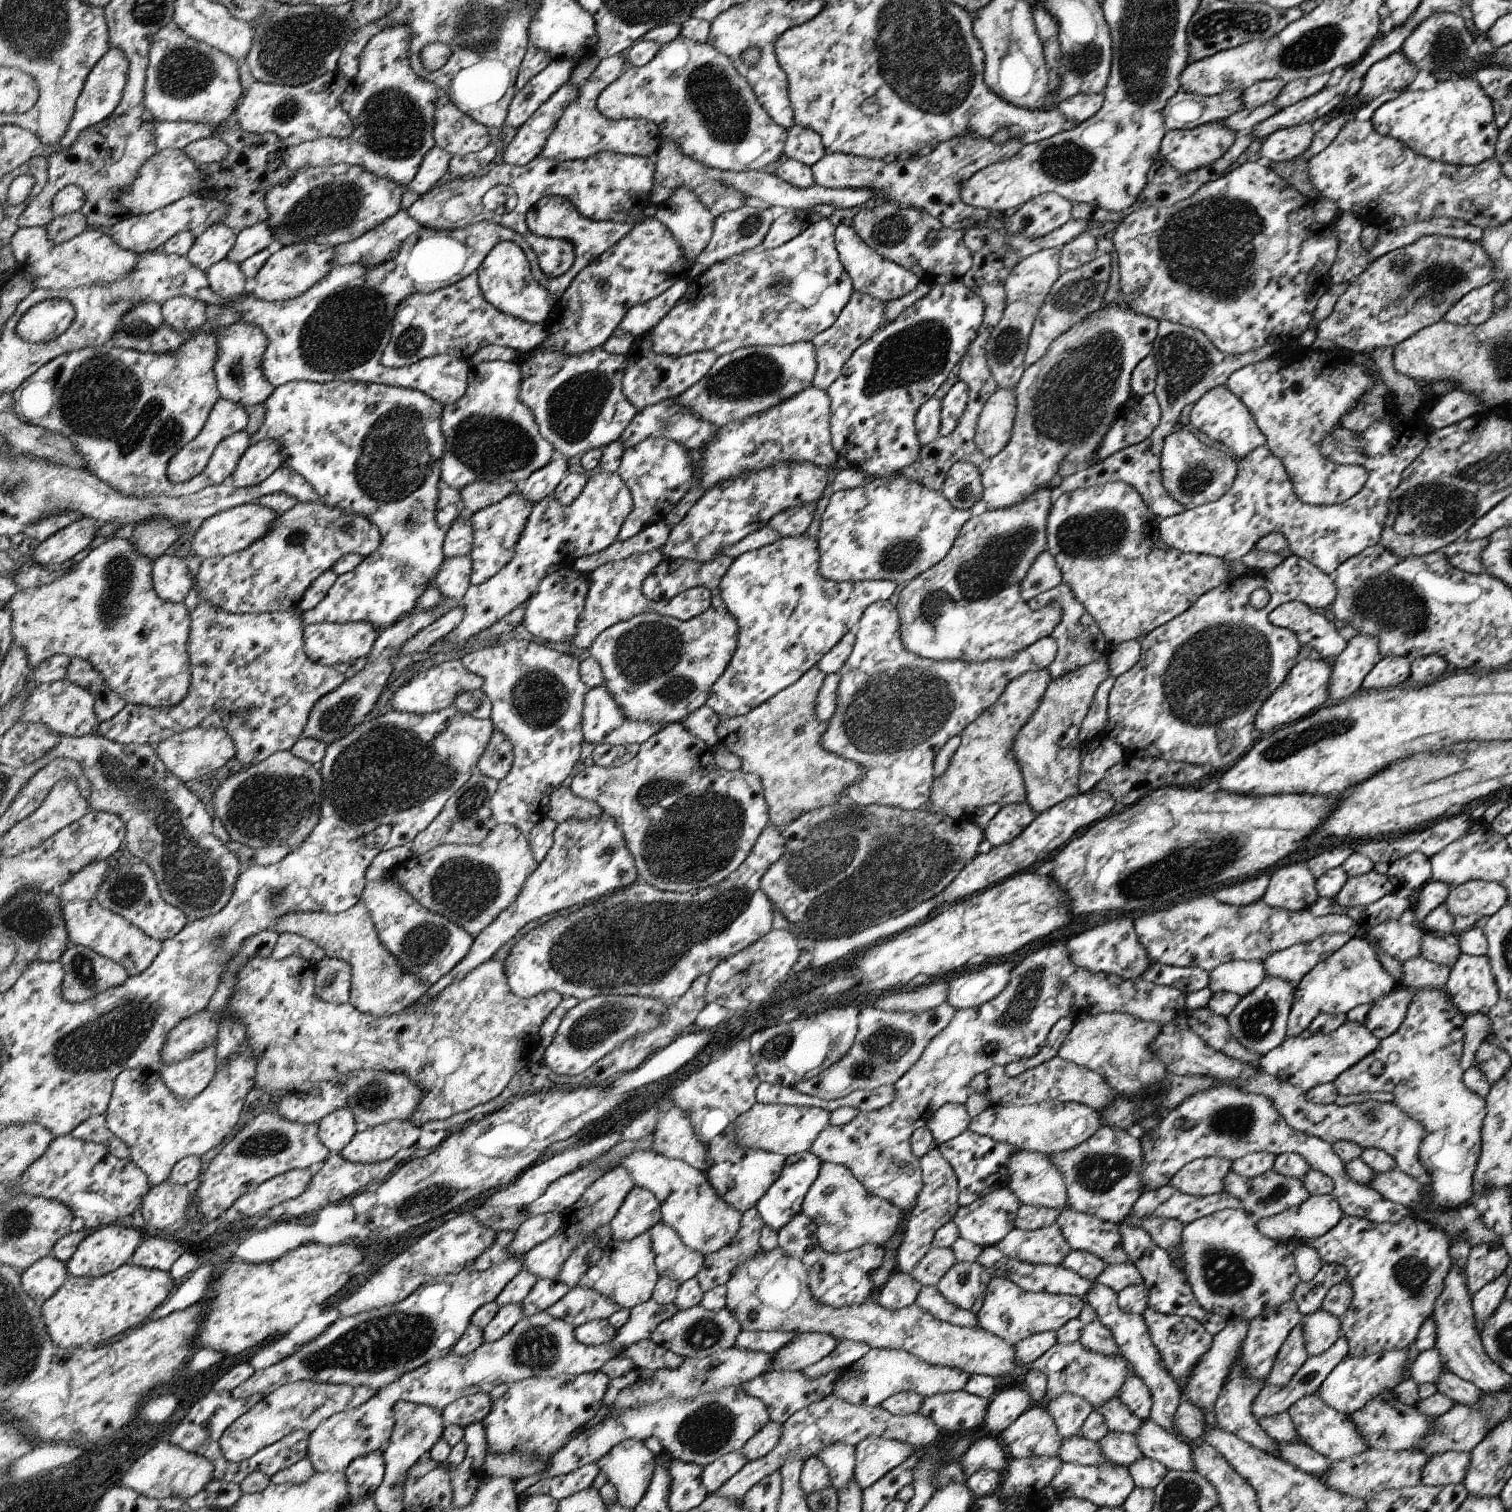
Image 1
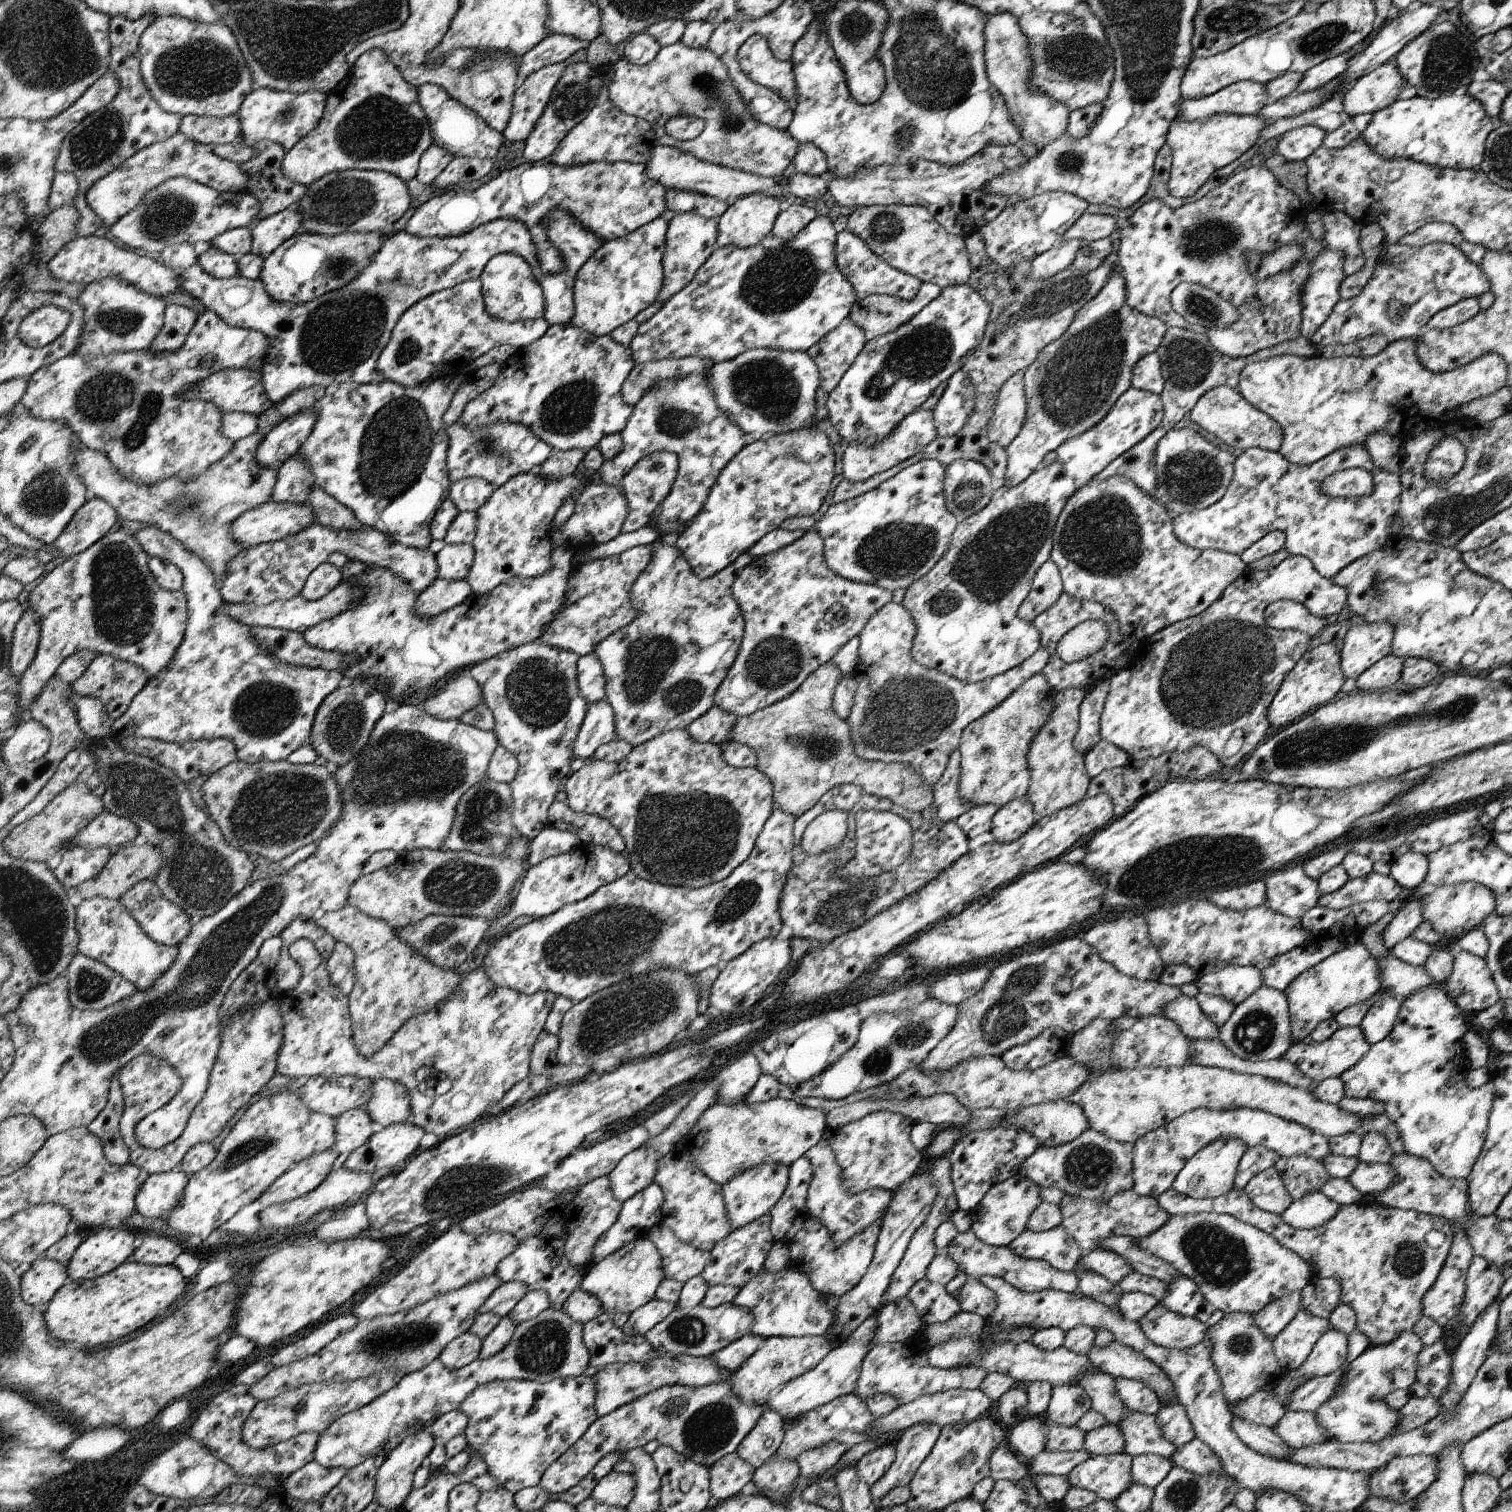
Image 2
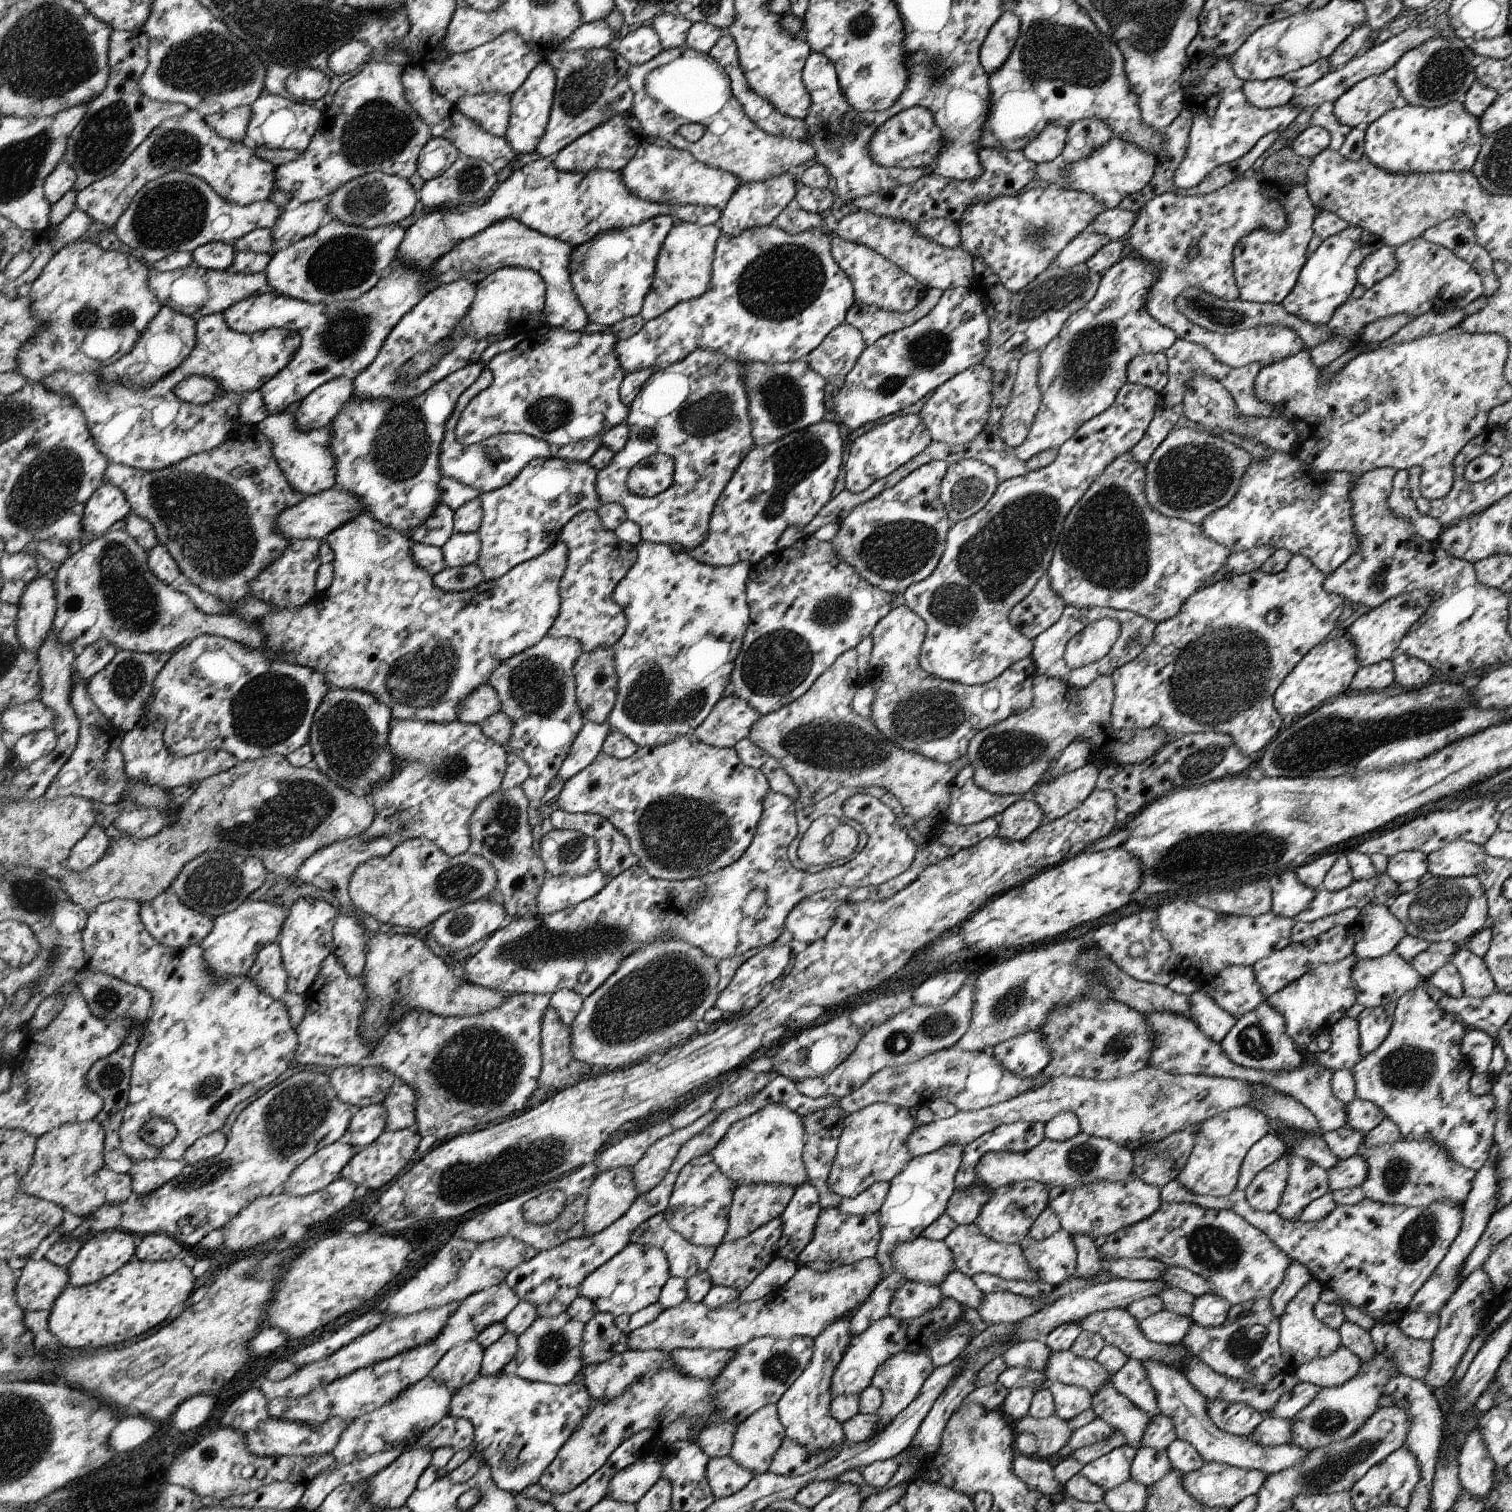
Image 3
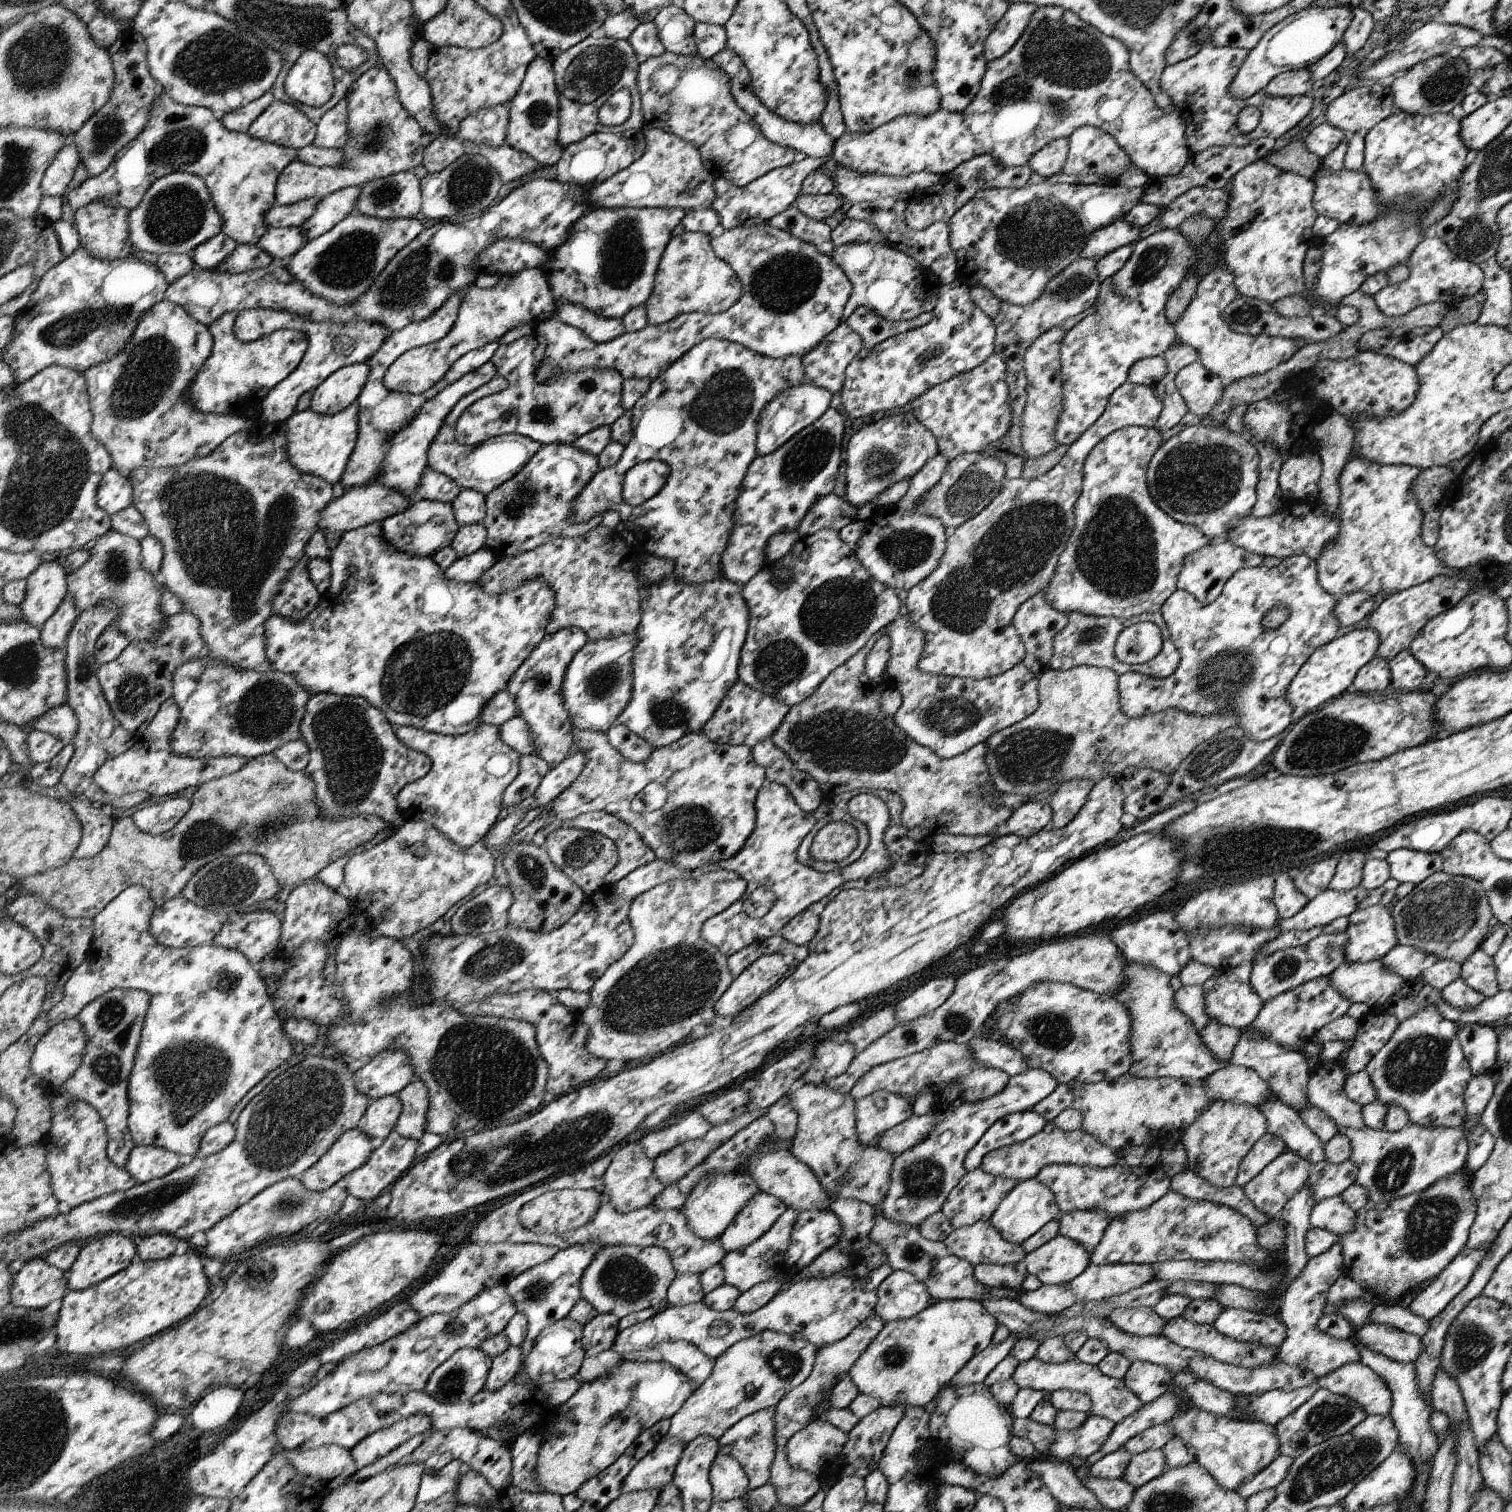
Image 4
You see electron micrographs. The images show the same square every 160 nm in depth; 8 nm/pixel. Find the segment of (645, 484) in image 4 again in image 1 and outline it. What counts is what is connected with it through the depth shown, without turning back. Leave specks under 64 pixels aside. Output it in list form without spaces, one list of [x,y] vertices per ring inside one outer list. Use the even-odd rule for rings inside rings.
[[[647,438],[632,448],[625,449],[621,466],[617,470],[620,478],[630,489],[633,498],[632,512],[622,523],[618,541],[628,540],[651,524],[662,522],[692,486],[694,462],[688,448],[672,439]]]

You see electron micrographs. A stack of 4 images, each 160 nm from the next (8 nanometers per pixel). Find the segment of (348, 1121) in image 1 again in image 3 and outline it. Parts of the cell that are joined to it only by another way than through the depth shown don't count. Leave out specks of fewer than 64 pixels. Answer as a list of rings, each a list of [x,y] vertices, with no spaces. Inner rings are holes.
[[[383,1103],[362,1107],[353,1115],[346,1141],[358,1150],[372,1145],[384,1133],[388,1124],[388,1111]]]

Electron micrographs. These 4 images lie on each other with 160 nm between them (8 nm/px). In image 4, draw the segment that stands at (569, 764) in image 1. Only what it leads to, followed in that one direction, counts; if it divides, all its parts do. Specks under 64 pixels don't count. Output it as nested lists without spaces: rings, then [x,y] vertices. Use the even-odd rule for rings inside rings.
[[[566,627],[556,633],[546,634],[541,644],[530,653],[520,669],[513,674],[507,691],[513,694],[520,707],[518,716],[529,723],[529,733],[540,755],[550,766],[560,764],[576,748],[573,740],[573,723],[561,695],[564,672],[576,654],[587,642],[588,635],[581,628]]]

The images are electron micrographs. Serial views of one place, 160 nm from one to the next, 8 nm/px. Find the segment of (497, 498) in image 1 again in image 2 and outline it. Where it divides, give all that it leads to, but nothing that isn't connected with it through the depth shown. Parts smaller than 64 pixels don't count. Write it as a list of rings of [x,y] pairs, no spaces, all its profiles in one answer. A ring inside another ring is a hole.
[[[464,477],[452,484],[449,498],[461,511],[477,511],[493,496],[496,488],[480,477]]]

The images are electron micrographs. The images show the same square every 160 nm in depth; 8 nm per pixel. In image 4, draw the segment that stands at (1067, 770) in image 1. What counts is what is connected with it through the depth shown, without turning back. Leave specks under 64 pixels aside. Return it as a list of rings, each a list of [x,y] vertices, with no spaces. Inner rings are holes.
[[[1074,779],[1051,793],[1048,798],[1053,807],[1053,820],[1049,827],[1052,829],[1064,828],[1084,808],[1094,784],[1089,779]]]

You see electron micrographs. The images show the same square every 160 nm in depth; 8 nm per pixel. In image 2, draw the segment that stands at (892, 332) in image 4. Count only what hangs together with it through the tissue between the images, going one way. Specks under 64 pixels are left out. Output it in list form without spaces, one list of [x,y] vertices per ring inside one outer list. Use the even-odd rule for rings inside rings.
[[[921,283],[917,296],[909,301],[888,295],[870,295],[857,300],[848,317],[864,330],[868,340],[872,340],[894,332],[914,318],[940,294],[941,289],[934,283]]]

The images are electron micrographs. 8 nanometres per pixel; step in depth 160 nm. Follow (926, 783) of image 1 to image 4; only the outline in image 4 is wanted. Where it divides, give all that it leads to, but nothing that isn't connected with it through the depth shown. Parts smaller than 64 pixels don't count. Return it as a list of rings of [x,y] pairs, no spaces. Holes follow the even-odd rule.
[[[908,614],[895,618],[886,626],[890,637],[890,660],[887,664],[888,679],[892,679],[895,688],[903,696],[900,708],[893,714],[893,719],[909,736],[925,747],[930,747],[936,755],[944,759],[956,757],[965,753],[982,741],[988,741],[993,734],[1016,725],[1017,722],[1029,717],[1040,704],[1040,679],[1027,667],[1024,662],[1017,664],[997,677],[943,677],[925,673],[917,669],[925,646],[925,632],[914,624]]]

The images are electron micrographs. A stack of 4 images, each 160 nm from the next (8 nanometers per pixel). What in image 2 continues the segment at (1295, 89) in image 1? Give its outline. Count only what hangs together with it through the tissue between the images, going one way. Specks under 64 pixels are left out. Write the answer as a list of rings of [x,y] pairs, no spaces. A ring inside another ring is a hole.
[[[1374,29],[1366,40],[1360,41],[1354,45],[1350,50],[1345,50],[1343,53],[1337,54],[1335,57],[1326,59],[1324,62],[1313,66],[1307,70],[1294,93],[1303,93],[1304,91],[1313,91],[1321,86],[1326,85],[1331,80],[1343,76],[1348,68],[1350,59],[1361,50],[1365,49],[1378,34],[1379,29]]]

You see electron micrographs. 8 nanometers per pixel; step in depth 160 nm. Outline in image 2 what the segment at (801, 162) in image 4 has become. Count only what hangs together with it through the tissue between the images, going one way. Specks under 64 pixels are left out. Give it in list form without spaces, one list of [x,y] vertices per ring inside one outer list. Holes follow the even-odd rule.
[[[757,192],[735,200],[726,209],[726,212],[718,219],[717,223],[717,244],[716,247],[732,246],[751,247],[762,242],[776,224],[780,216],[780,202],[782,198],[776,198],[770,193]]]

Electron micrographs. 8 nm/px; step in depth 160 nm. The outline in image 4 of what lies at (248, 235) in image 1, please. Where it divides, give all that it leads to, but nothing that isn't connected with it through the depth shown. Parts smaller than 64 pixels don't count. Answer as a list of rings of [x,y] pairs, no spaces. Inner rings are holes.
[[[354,185],[330,193],[320,200],[313,216],[302,226],[307,238],[320,237],[356,212],[361,192],[362,186]]]

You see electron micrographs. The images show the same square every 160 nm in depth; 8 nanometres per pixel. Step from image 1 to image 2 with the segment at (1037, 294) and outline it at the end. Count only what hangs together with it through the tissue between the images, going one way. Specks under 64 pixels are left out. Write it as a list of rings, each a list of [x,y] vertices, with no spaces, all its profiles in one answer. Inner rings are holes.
[[[1078,239],[1058,240],[1052,249],[1028,263],[1031,268],[1031,278],[1047,279],[1068,268],[1073,264],[1082,245],[1084,242]]]

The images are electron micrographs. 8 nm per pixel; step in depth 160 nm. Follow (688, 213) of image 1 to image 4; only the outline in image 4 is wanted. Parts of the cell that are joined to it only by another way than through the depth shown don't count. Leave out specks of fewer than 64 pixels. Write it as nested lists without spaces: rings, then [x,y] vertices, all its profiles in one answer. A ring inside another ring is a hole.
[[[686,231],[669,243],[670,250],[666,250],[666,258],[662,258],[658,286],[654,285],[652,296],[645,302],[648,325],[664,324],[684,313],[723,313],[740,300],[744,286],[733,267],[715,254],[711,236]]]

